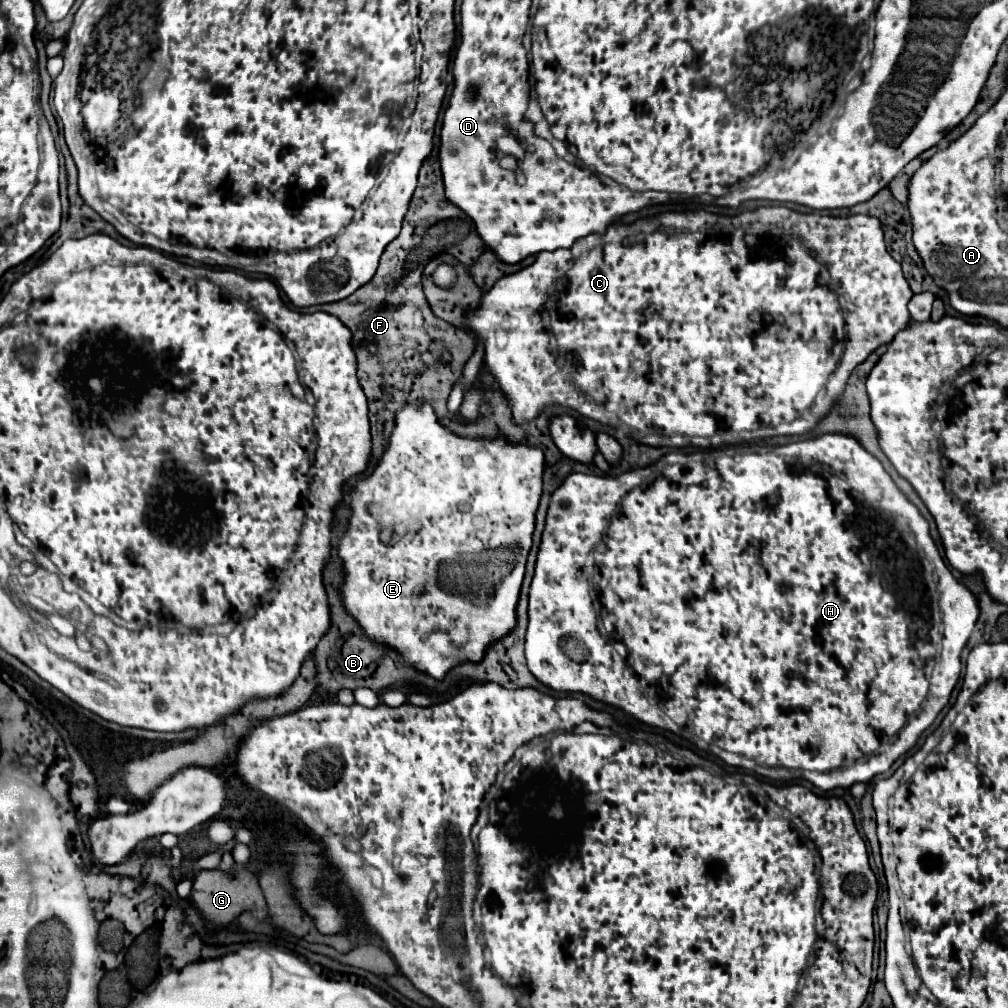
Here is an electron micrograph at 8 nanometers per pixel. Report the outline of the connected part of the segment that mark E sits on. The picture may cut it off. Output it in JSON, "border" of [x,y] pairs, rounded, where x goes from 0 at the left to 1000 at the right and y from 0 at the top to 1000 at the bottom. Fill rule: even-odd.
{"border":[[[423,397],[395,405],[389,433],[371,468],[347,486],[347,514],[333,544],[339,556],[339,599],[361,625],[361,631],[373,639],[395,645],[401,649],[397,651],[401,659],[431,675],[440,675],[450,661],[460,657],[476,657],[490,637],[504,631],[512,623],[512,601],[522,567],[522,554],[528,544],[530,510],[538,492],[540,460],[538,444],[508,440],[496,431],[488,437],[452,433],[435,417],[429,401]],[[375,492],[385,494],[387,502],[425,506],[423,519],[415,521],[416,528],[411,530],[377,528],[373,518],[367,516]]]}

